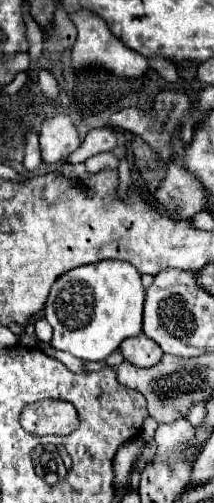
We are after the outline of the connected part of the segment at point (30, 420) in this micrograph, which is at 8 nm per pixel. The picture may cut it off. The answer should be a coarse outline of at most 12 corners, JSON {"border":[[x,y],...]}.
{"border":[[57,399],[27,405],[19,421],[31,435],[69,435],[75,407]]}

